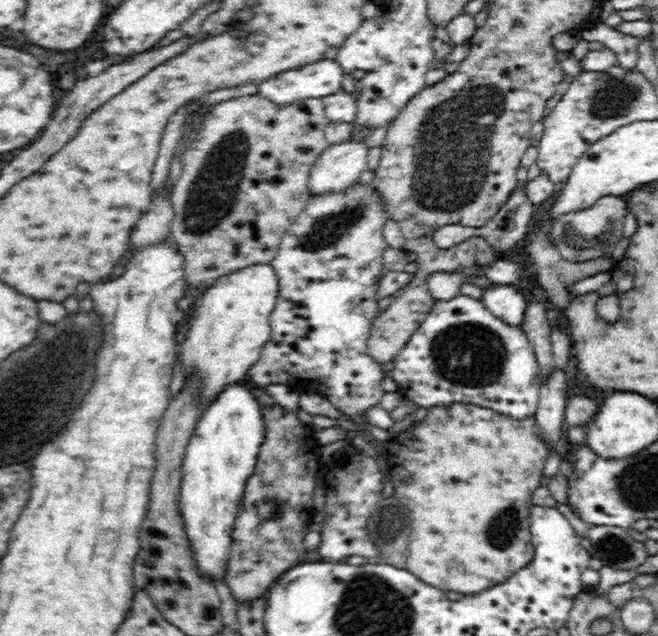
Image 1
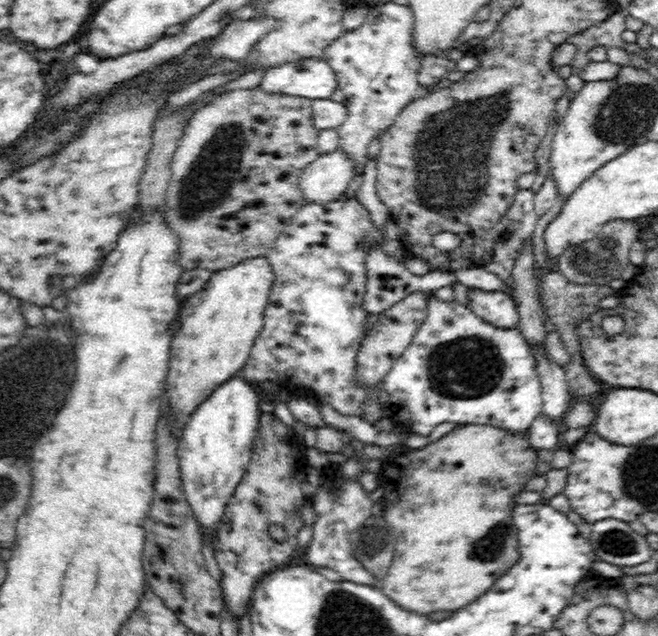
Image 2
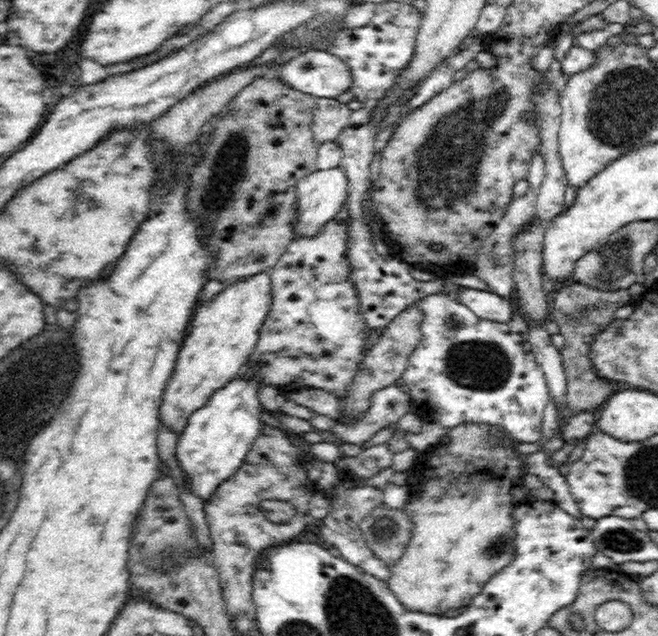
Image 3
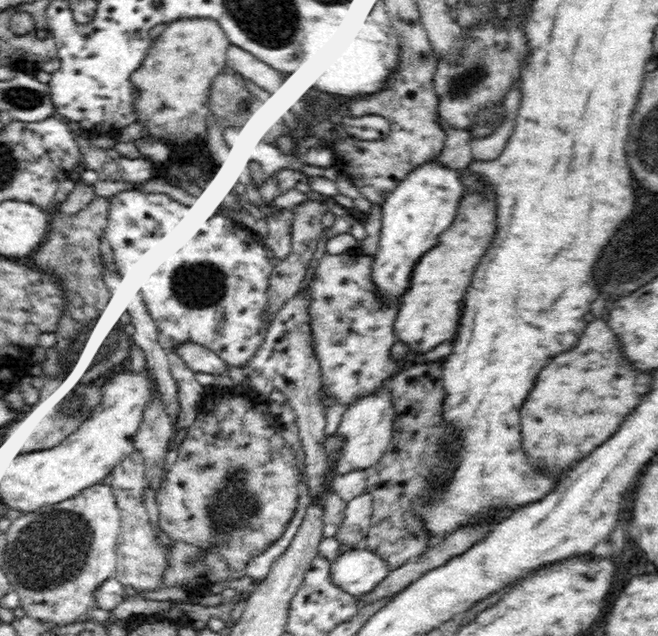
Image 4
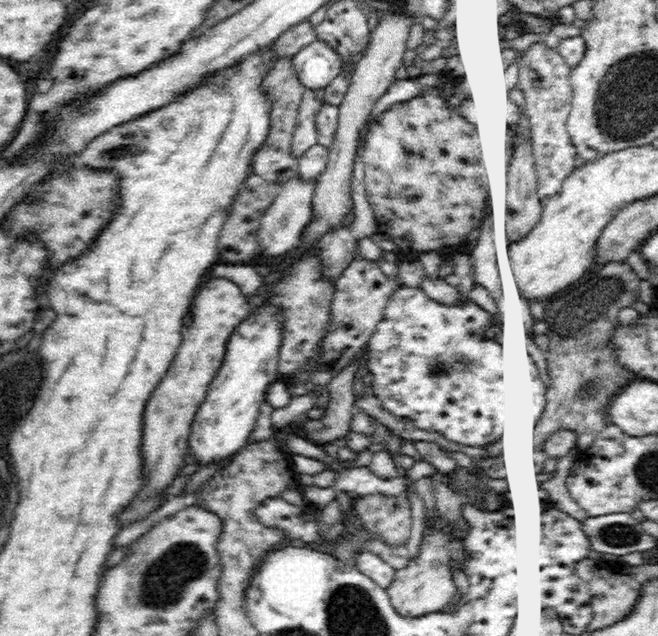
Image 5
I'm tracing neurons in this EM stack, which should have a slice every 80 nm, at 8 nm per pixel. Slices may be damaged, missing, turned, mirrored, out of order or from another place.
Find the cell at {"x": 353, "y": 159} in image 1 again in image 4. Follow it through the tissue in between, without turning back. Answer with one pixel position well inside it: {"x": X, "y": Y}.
{"x": 368, "y": 424}

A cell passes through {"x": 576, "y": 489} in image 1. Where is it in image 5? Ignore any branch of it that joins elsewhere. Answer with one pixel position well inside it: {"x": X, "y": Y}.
{"x": 615, "y": 473}

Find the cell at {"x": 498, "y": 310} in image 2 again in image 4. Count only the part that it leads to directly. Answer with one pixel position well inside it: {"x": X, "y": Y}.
{"x": 200, "y": 359}

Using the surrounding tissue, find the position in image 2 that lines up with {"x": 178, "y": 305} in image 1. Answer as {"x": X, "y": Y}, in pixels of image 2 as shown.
{"x": 167, "y": 301}

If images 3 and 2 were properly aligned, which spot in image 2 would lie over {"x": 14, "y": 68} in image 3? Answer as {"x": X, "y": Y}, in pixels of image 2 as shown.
{"x": 11, "y": 65}

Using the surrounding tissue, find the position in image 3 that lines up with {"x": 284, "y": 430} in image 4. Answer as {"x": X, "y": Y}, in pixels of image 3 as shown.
{"x": 381, "y": 225}

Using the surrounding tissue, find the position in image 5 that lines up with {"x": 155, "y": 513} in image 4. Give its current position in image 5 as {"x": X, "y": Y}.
{"x": 530, "y": 138}

